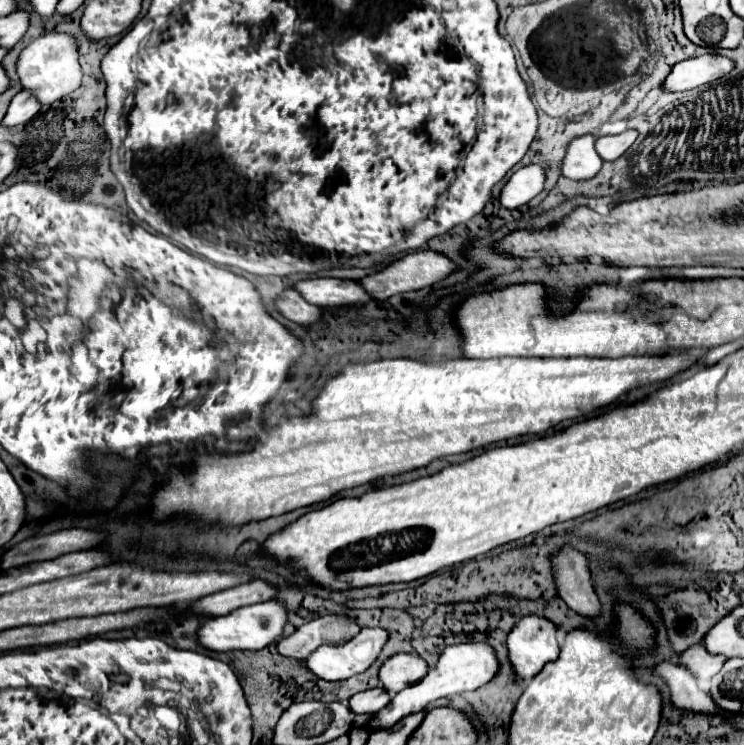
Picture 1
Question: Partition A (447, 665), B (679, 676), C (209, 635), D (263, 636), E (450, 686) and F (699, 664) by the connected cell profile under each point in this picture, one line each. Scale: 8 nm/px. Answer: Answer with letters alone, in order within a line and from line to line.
A E
B
C D
F

